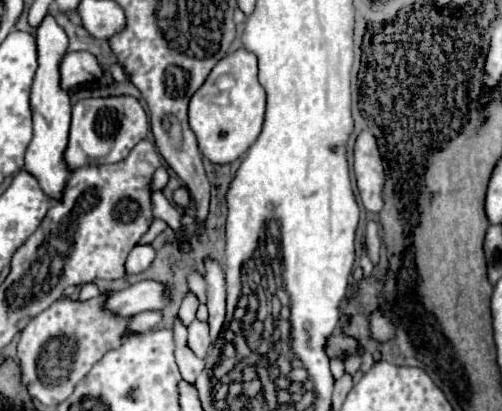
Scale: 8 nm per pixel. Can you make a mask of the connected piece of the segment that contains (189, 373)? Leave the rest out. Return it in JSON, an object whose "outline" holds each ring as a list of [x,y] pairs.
{"outline":[[[175,319],[175,343],[177,343],[177,351],[175,351],[175,359],[177,359],[177,365],[179,365],[179,371],[181,371],[181,377],[187,381],[187,383],[195,383],[195,379],[199,377],[199,373],[203,371],[205,367],[205,361],[203,359],[197,359],[189,349],[187,349],[187,329],[181,325],[179,319]]]}

